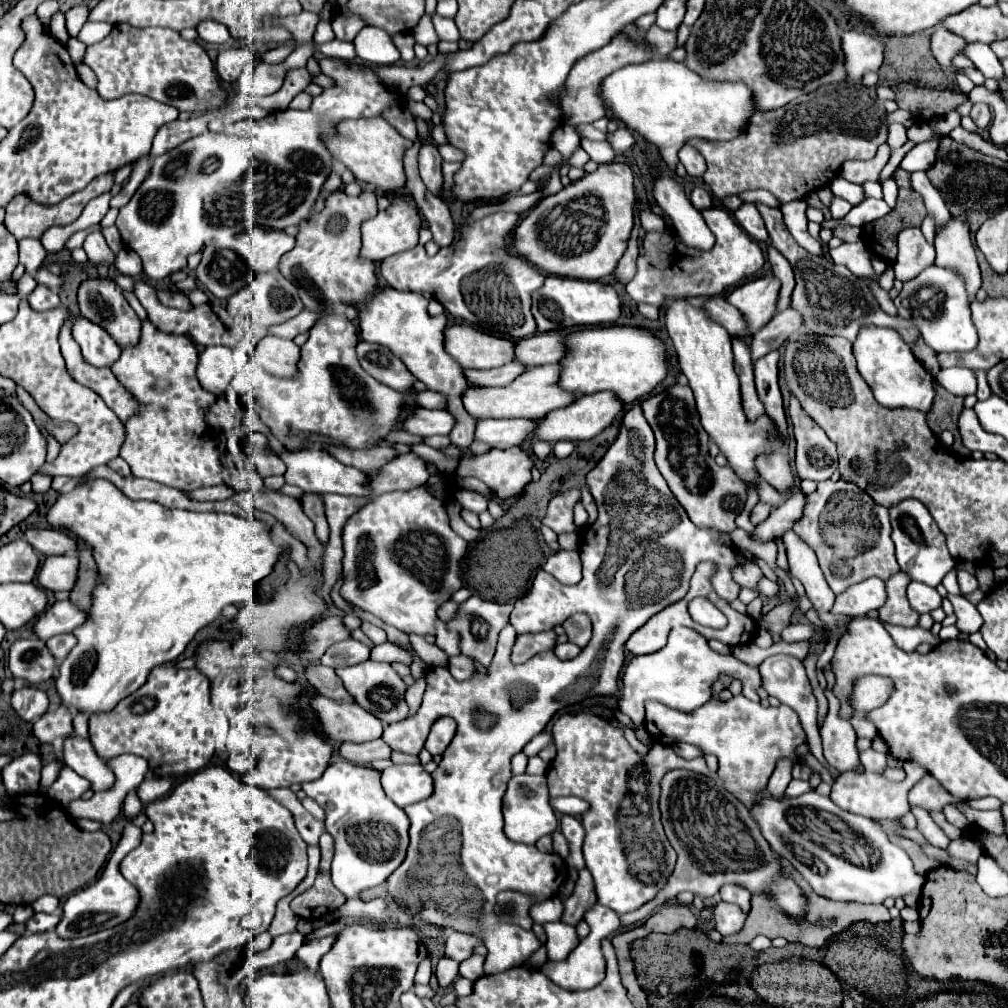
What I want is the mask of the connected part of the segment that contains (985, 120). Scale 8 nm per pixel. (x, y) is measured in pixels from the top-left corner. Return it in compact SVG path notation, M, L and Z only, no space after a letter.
M980 103L980 105L974 105L974 107L972 107L970 117L972 117L972 121L974 121L980 129L986 129L988 123L990 123L990 119L992 119L992 113L990 113L988 105L982 105L982 103Z

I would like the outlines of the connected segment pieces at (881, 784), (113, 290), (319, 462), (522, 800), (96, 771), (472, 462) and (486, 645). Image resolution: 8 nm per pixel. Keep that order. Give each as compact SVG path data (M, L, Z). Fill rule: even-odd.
M872 749L868 751L860 751L860 763L864 765L865 772L854 773L854 771L846 771L842 773L831 789L830 799L838 805L844 807L844 811L858 815L866 815L870 819L898 819L906 813L906 787L914 785L914 781L920 780L927 771L919 764L913 761L907 761L907 776L904 782L895 783L884 779L880 773L886 769L886 755L874 753Z
M86 279L78 287L78 303L80 303L80 315L86 319L92 319L92 323L100 323L108 333L120 343L120 347L132 347L140 339L140 319L126 301L122 287L118 287L112 279Z
M304 449L300 453L288 453L288 451L280 451L282 461L286 463L286 483L290 485L298 485L304 491L314 491L314 493L340 493L340 495L356 495L356 497L368 497L370 495L370 487L368 487L368 475L342 465L338 459L334 459L328 451L324 449Z
M528 773L514 775L508 783L502 811L504 811L504 833L510 841L516 841L516 843L534 845L540 837L550 835L558 829L558 819L550 807L546 777L528 775Z
M76 735L64 739L64 763L74 769L80 777L92 783L92 791L100 793L114 785L114 773L94 751L92 743Z
M492 449L486 455L474 455L472 459L462 459L456 475L474 475L484 481L500 499L514 497L530 483L532 459L520 449Z
M472 595L464 603L460 603L456 615L446 623L448 629L454 631L454 633L458 633L458 637L460 637L460 653L466 655L466 657L472 657L482 667L488 667L490 661L492 661L492 657L494 657L498 633L508 625L512 609L514 609L512 603L486 601L486 599L478 597L478 595Z

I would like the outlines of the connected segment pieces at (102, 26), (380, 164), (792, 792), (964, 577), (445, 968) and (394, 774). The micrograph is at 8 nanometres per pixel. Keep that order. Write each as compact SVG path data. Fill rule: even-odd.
M86 23L82 27L82 31L78 33L78 39L86 45L92 45L96 41L102 41L104 35L108 35L112 31L112 27L114 25L110 25L110 23Z
M342 121L338 135L328 137L328 147L334 159L342 161L358 181L370 183L382 191L396 191L406 185L404 175L404 151L412 147L412 141L404 139L388 121Z
M792 779L788 789L786 789L786 797L798 797L802 793L810 791L810 783L808 781L800 781L800 779Z
M958 569L958 583L960 583L960 591L962 591L964 597L968 597L970 593L974 593L974 591L980 589L976 577L972 573L964 571L964 569Z
M442 957L438 967L436 967L436 977L442 988L448 988L452 985L454 979L458 977L458 963L454 959Z
M392 765L382 771L382 787L398 807L406 807L432 795L432 777L422 765Z

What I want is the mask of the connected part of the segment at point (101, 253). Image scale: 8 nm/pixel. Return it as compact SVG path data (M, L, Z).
M92 231L88 233L86 241L84 241L84 251L88 253L90 263L98 265L98 263L108 263L114 265L114 253L110 251L110 247L106 245L106 239L102 235L102 231Z

